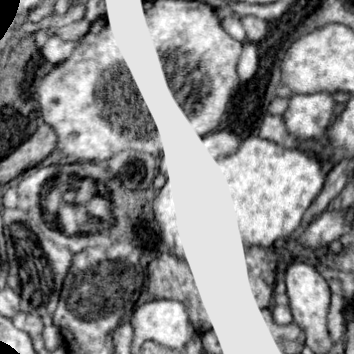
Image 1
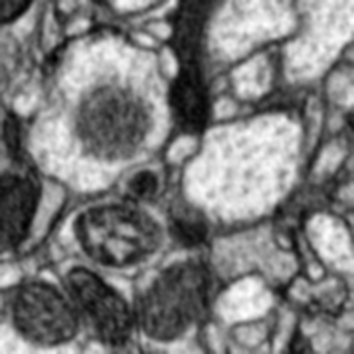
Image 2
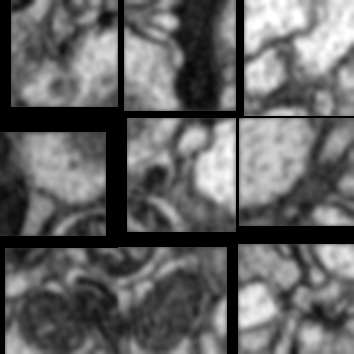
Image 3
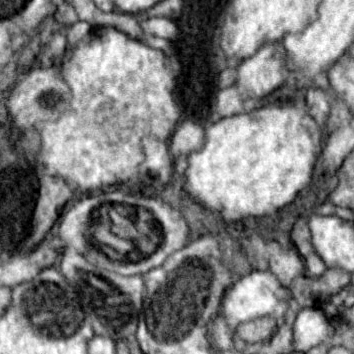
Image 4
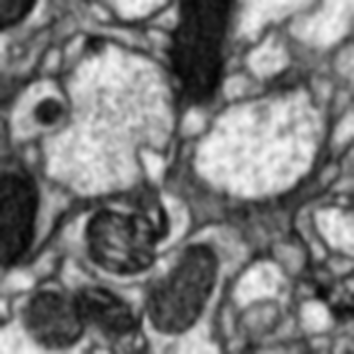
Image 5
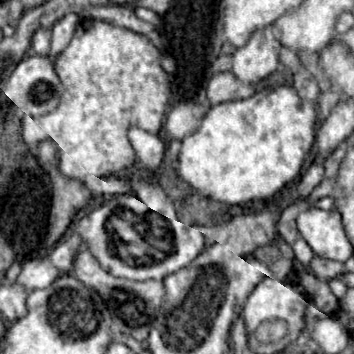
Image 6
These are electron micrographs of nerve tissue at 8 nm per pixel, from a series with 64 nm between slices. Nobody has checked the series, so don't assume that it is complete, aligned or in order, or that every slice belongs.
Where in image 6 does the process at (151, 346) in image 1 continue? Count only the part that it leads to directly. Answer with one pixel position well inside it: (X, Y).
(272, 331)

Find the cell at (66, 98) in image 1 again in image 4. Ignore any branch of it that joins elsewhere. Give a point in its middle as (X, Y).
(123, 90)

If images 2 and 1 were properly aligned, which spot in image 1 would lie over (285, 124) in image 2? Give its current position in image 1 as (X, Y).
(311, 173)

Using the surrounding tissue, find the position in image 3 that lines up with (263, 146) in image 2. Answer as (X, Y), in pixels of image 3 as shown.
(266, 136)

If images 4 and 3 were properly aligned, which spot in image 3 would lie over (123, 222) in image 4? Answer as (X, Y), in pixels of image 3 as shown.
(131, 218)

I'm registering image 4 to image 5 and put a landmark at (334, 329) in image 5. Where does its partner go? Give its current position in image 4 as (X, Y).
(331, 340)

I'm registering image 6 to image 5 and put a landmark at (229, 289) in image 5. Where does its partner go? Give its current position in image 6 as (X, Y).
(239, 308)

